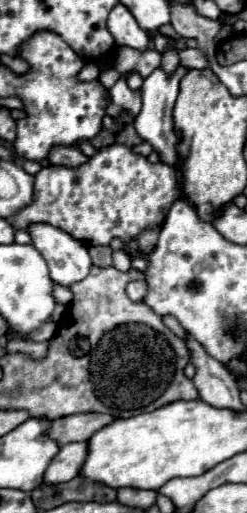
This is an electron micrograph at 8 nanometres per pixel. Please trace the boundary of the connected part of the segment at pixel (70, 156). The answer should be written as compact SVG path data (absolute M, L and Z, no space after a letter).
M65 144L53 146L49 150L47 158L51 164L65 164L65 166L77 166L87 160L87 156L81 154L81 150L77 146L65 146Z

